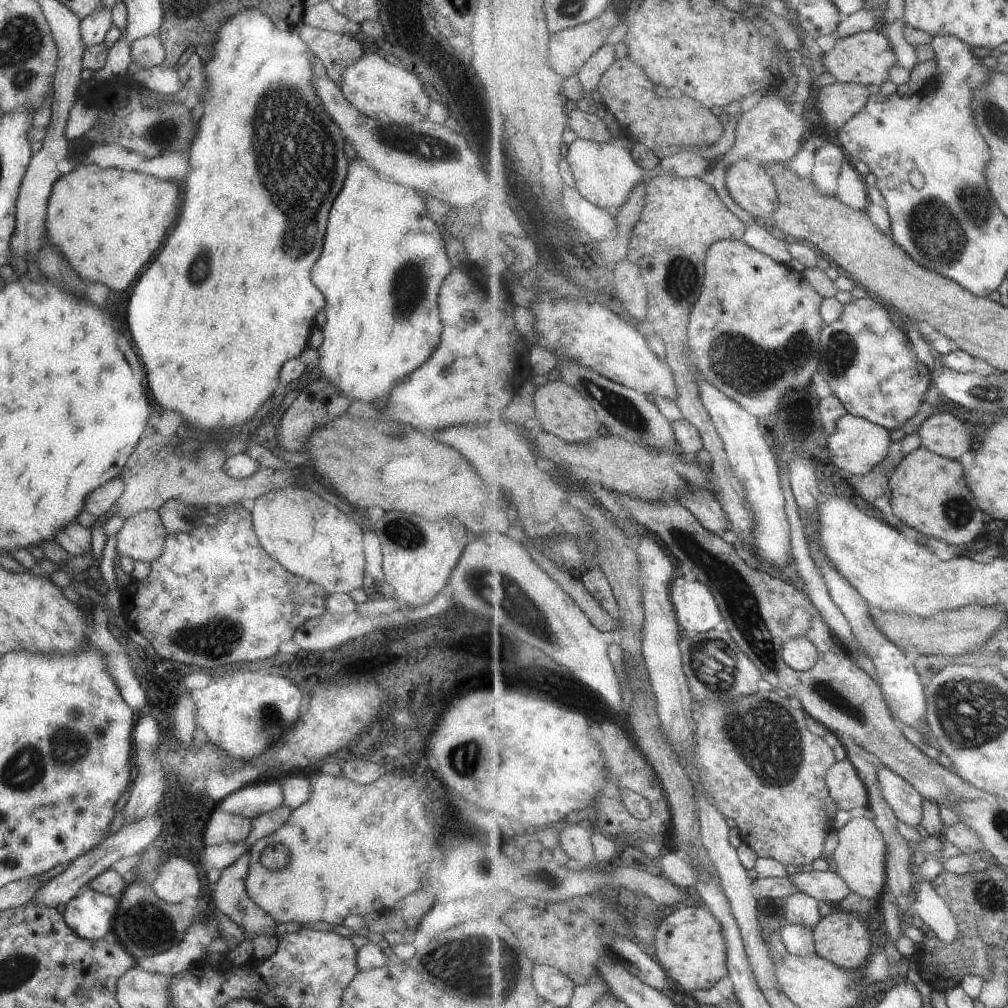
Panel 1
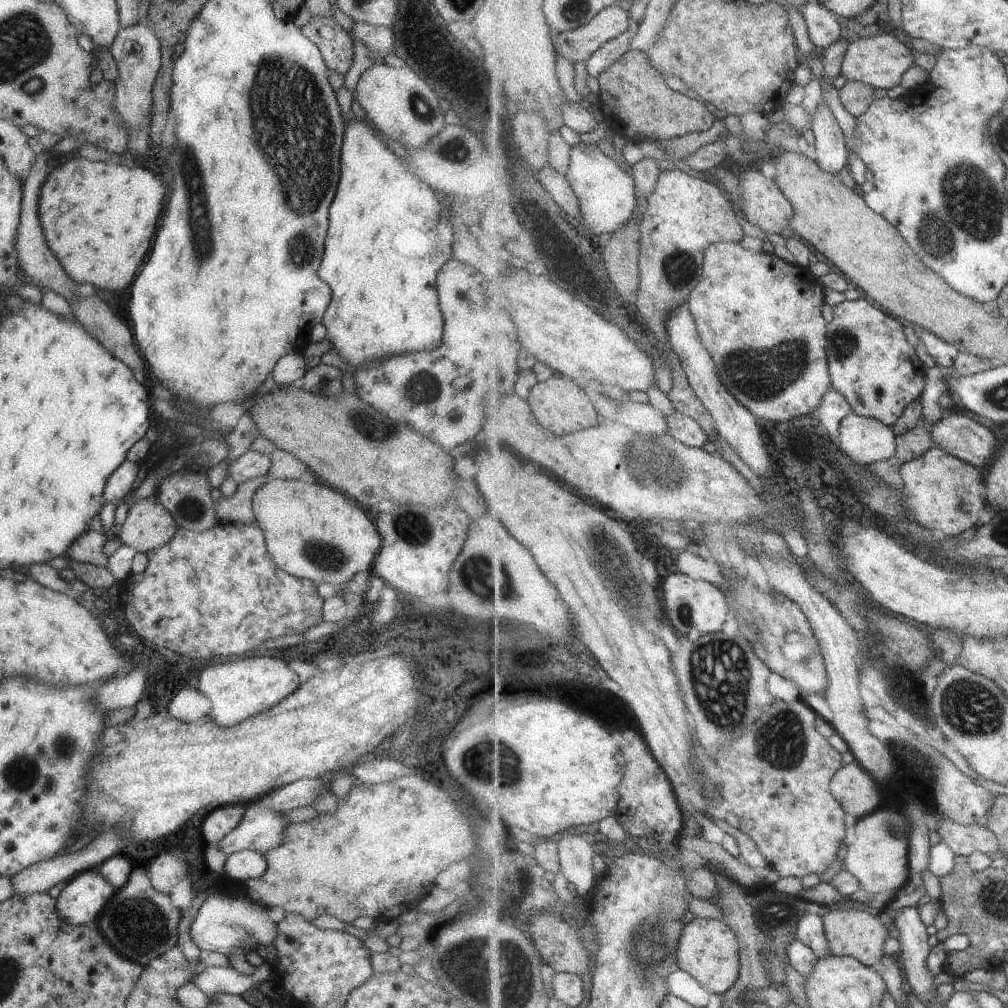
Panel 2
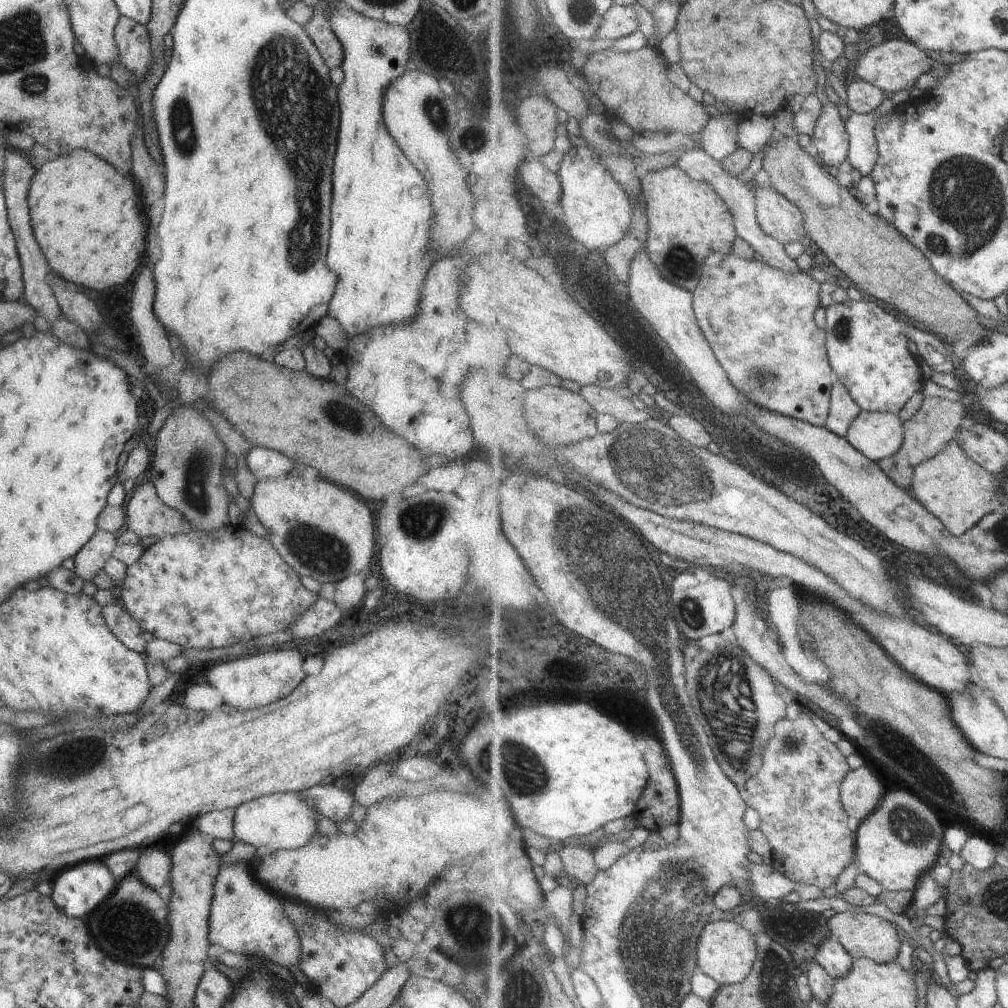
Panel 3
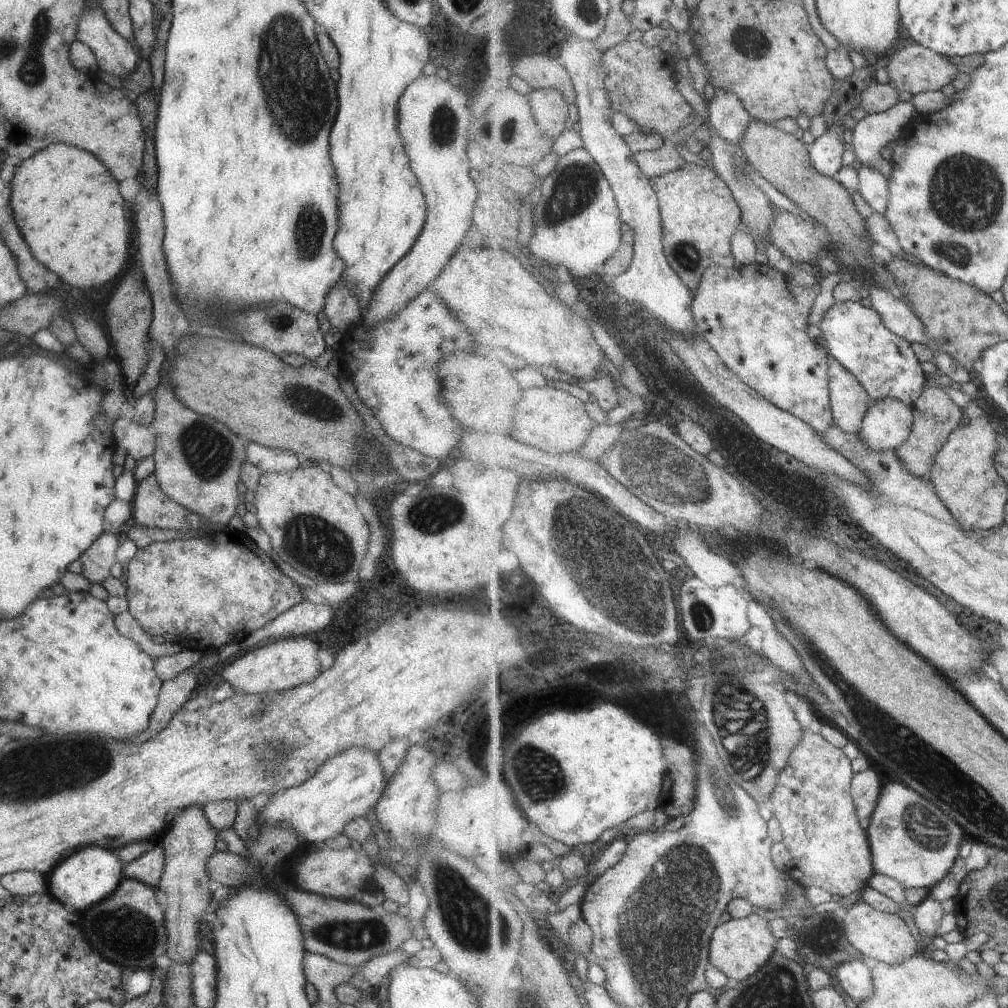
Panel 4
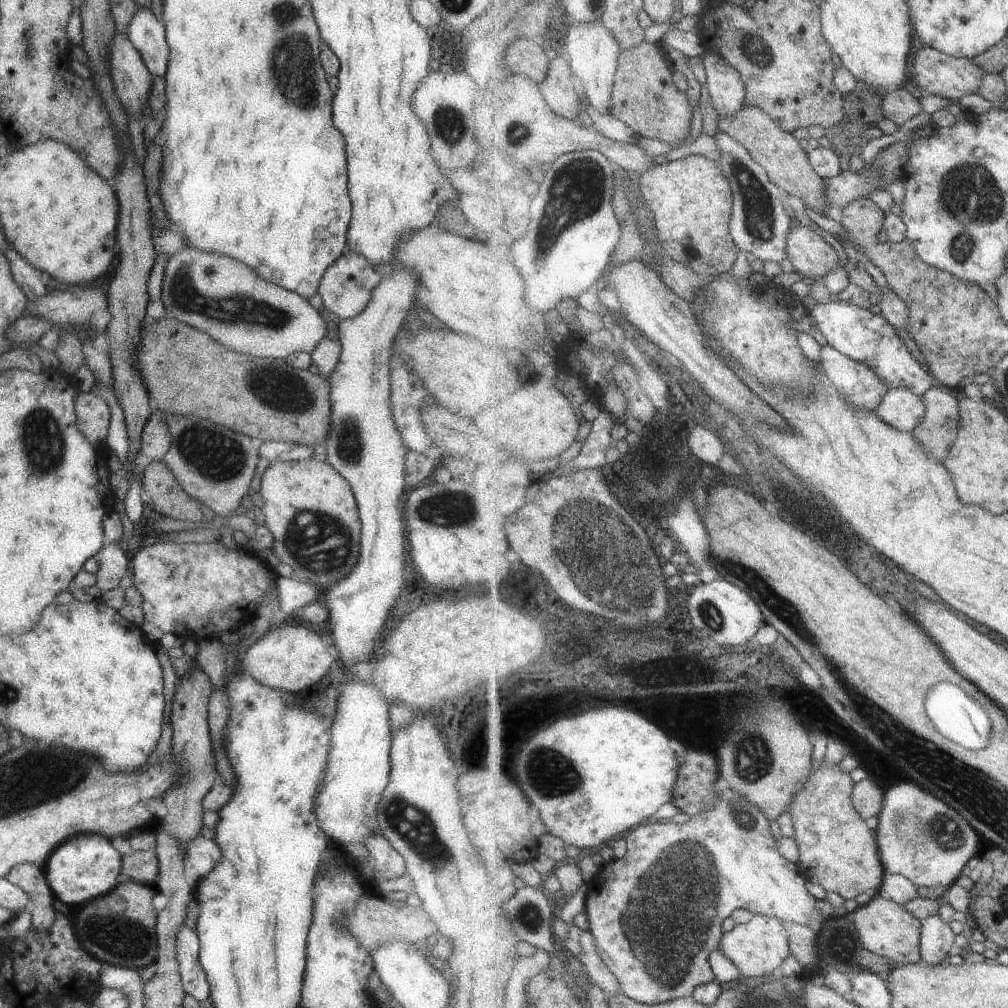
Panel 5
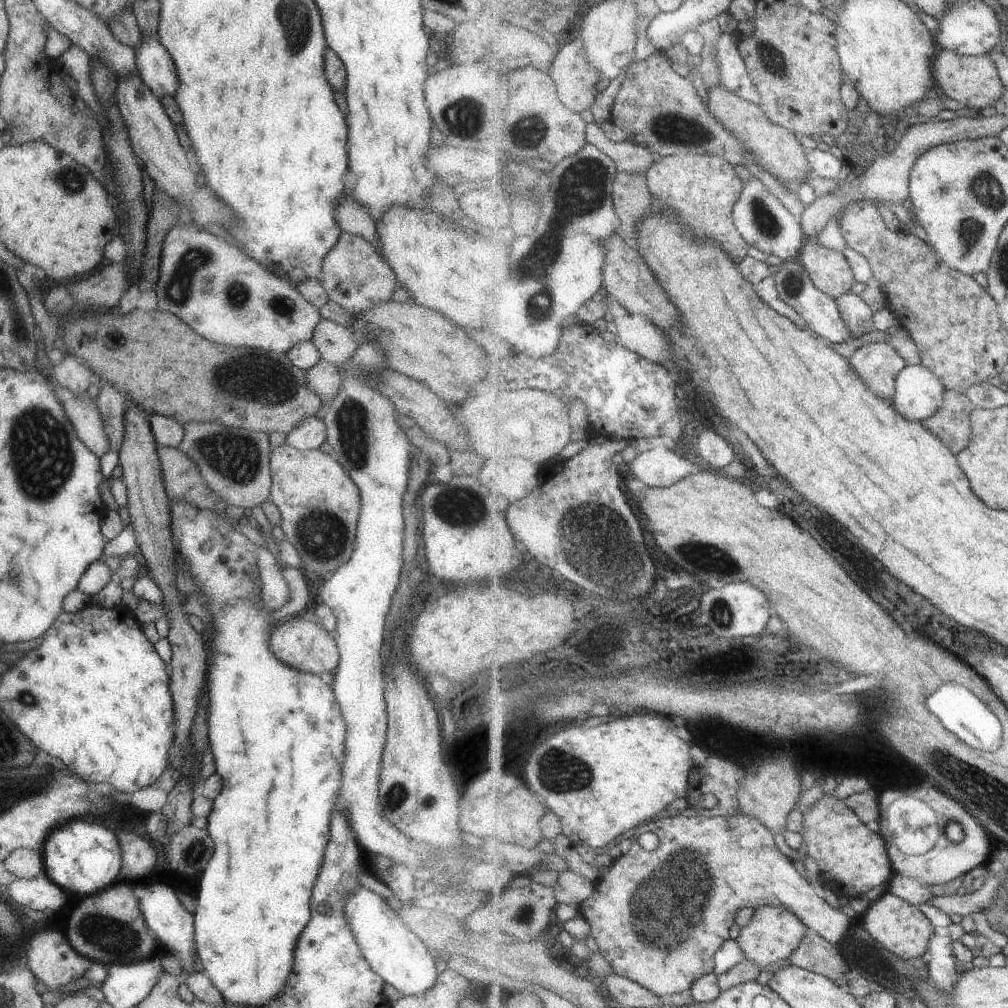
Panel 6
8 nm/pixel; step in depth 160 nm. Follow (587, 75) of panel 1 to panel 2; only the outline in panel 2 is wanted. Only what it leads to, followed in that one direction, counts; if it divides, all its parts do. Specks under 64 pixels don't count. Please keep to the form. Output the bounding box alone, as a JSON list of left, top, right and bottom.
[586,19,639,77]

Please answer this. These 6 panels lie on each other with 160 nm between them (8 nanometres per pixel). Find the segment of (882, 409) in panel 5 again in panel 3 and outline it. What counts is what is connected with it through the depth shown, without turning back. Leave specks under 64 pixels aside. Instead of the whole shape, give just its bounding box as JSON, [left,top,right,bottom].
[846,411,904,460]

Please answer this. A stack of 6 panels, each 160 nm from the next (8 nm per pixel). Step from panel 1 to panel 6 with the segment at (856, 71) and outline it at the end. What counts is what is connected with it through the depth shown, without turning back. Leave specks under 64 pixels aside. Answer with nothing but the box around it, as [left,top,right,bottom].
[933,49,1004,108]

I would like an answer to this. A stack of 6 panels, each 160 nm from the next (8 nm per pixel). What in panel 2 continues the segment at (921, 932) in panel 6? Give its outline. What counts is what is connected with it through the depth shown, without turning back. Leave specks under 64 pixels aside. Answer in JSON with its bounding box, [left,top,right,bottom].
[823,909,889,966]

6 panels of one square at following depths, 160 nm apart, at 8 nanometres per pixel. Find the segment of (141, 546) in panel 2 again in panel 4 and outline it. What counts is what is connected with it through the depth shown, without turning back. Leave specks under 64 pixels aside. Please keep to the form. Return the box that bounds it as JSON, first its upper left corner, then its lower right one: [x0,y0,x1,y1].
[129,473,205,532]

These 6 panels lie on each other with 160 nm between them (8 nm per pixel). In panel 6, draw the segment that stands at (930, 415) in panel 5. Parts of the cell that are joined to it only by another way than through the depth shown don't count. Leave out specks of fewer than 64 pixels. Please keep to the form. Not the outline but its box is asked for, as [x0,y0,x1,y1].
[922,389,976,454]

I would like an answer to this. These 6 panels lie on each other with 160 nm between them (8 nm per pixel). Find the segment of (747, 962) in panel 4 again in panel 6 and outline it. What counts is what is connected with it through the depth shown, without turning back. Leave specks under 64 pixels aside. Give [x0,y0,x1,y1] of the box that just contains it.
[738,905,808,966]

